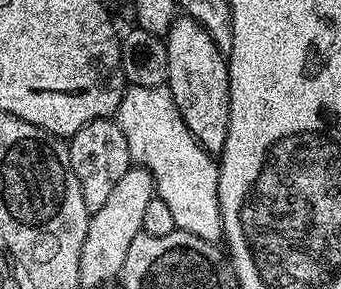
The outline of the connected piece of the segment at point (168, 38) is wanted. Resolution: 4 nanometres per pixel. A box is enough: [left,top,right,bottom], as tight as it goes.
[163,16,229,155]

